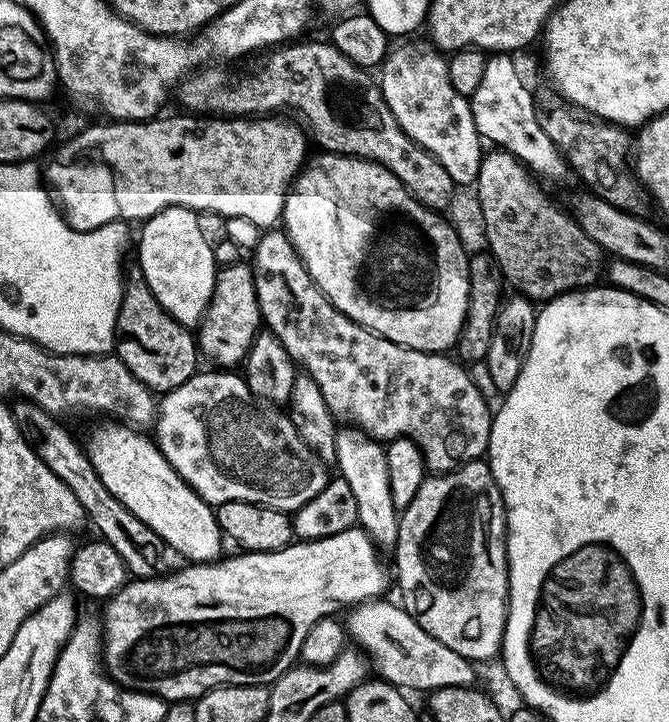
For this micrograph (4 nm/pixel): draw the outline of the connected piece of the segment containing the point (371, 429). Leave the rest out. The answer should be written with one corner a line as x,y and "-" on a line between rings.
268,230
261,236
264,237
257,242
250,263
263,327
282,342
292,361
318,382
318,390
322,390
322,398
326,398
326,406
333,416
359,428
374,440
387,442
400,436
410,438
424,455
425,469
432,474
452,472
487,453
494,412
489,400
482,398
482,390
474,386
471,371
463,363
452,361
448,354
423,352
395,344
369,328
363,328
341,314
324,297
294,250
287,232

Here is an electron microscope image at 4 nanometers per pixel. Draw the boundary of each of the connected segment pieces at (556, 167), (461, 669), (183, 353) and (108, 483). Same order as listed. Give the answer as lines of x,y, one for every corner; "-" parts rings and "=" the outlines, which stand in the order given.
492,54
488,56
486,71
482,74
482,83
478,90
470,97
474,126
478,130
481,141
490,143
497,149
509,152
518,158
529,172
537,177
545,176
556,184
564,184
568,179
573,179
574,173
569,168
566,158
550,142
546,130
540,125
538,100
530,89
524,85
520,72
511,55
=
388,598
367,600
365,604
355,605
348,614
347,635
351,639
353,636
357,640
353,641
368,657
371,667
379,679
387,680
389,684
393,684
398,689
413,688
416,692
424,692
423,694
431,693
437,688
449,688
450,686
467,688
477,683
477,665
473,661
467,660
462,654
458,654
458,650
450,650
450,646
442,646
442,642
438,642
438,638
426,634
426,630
422,630
422,626
418,626
416,619
399,603
391,604
=
139,266
127,269
124,293
116,319
114,354
153,393
173,392
198,371
198,340
154,298
=
104,422
101,428
96,428
89,434
88,444
86,440
86,451
94,470
98,470
98,478
102,478
102,486
106,486
106,490
110,490
110,494
114,494
114,498
118,498
118,502
122,502
122,506
126,506
126,510
134,514
134,518
142,518
142,522
150,526
153,537
157,541
165,540
174,551
181,552
186,559
200,560
196,562
215,562
221,559
222,533
216,521
213,505
207,504
172,469
170,462
166,462
166,458
157,448
155,439
148,437
147,440
144,436
147,435
143,431
119,422

